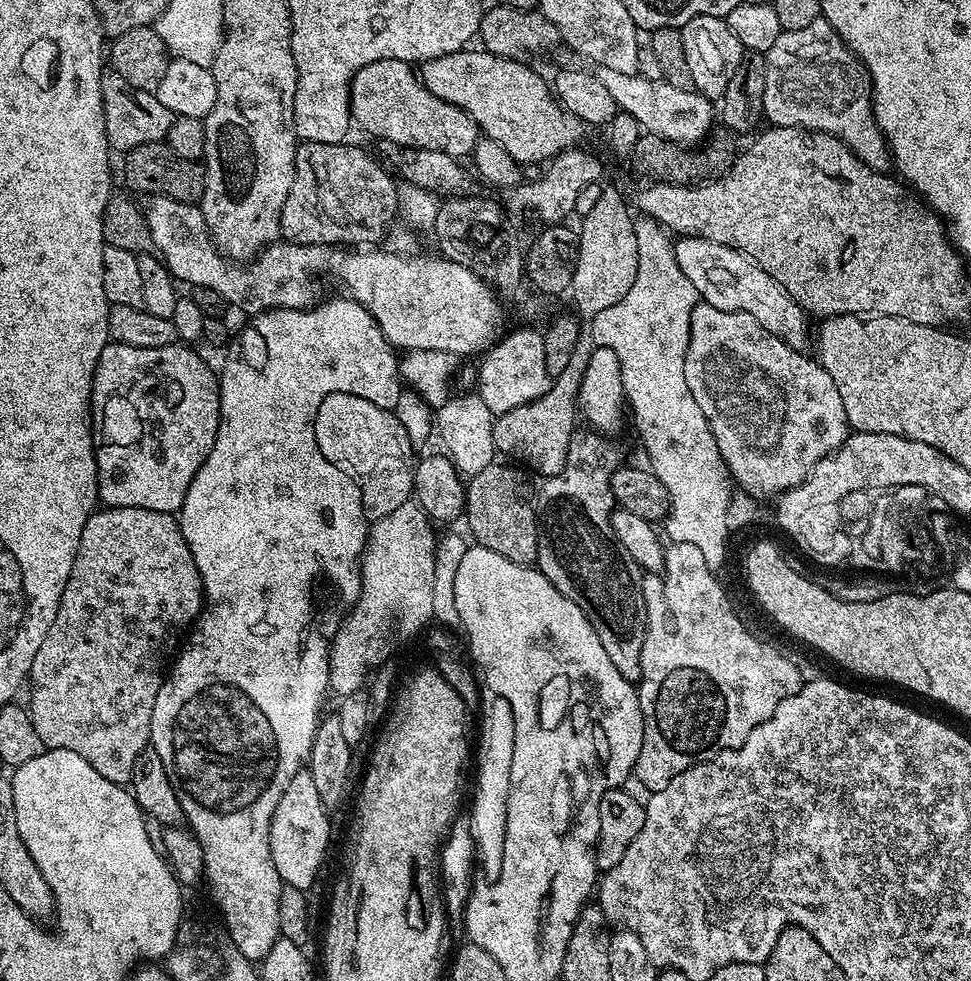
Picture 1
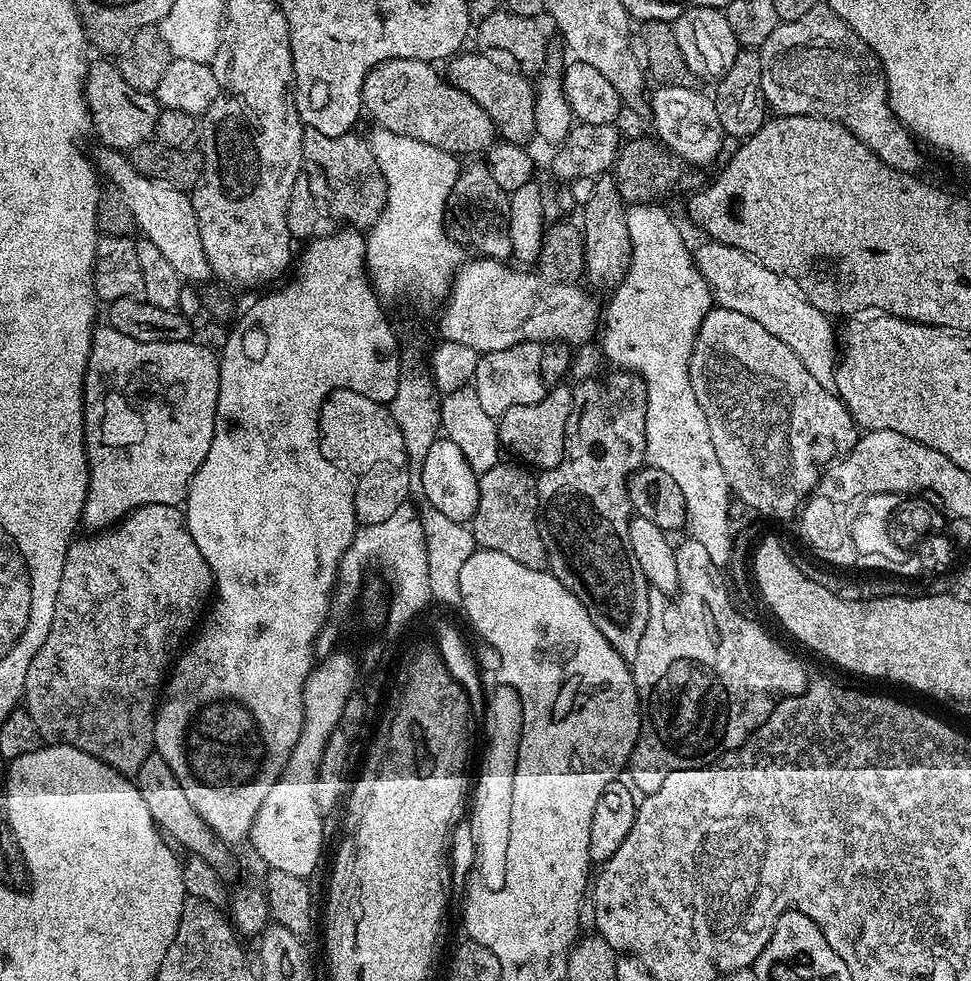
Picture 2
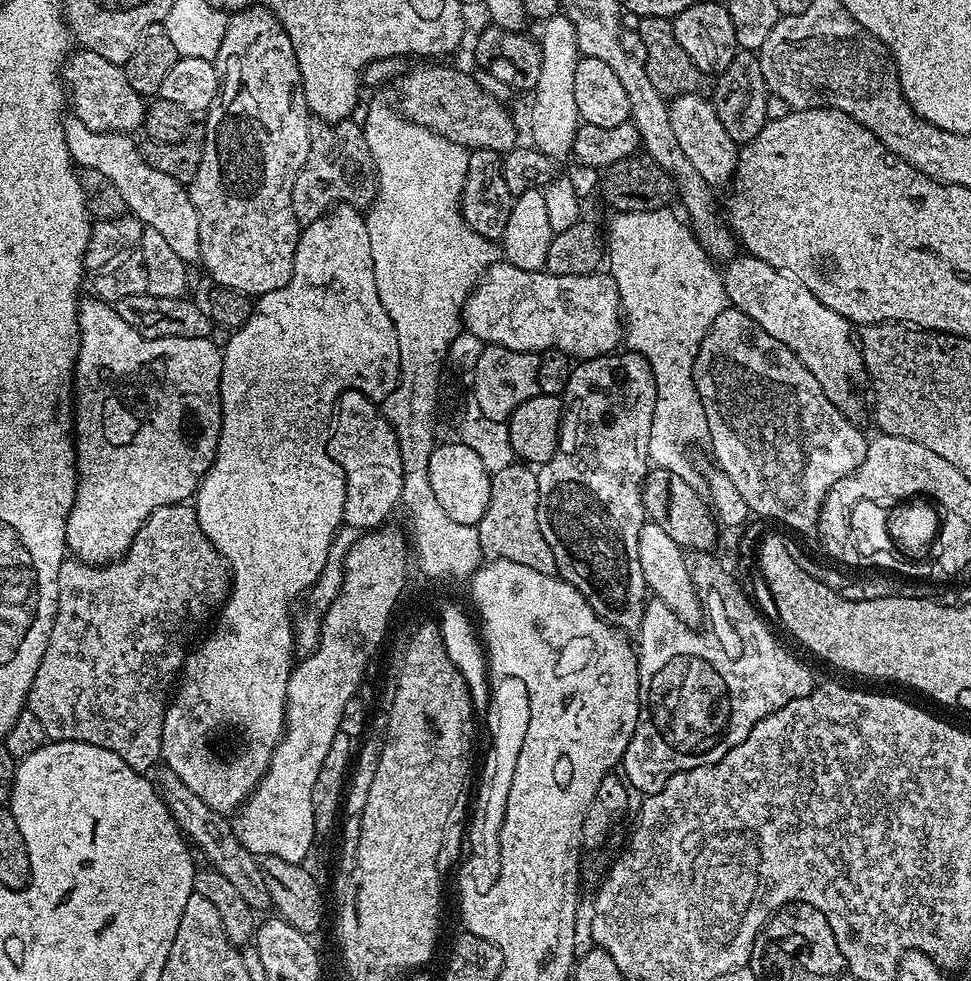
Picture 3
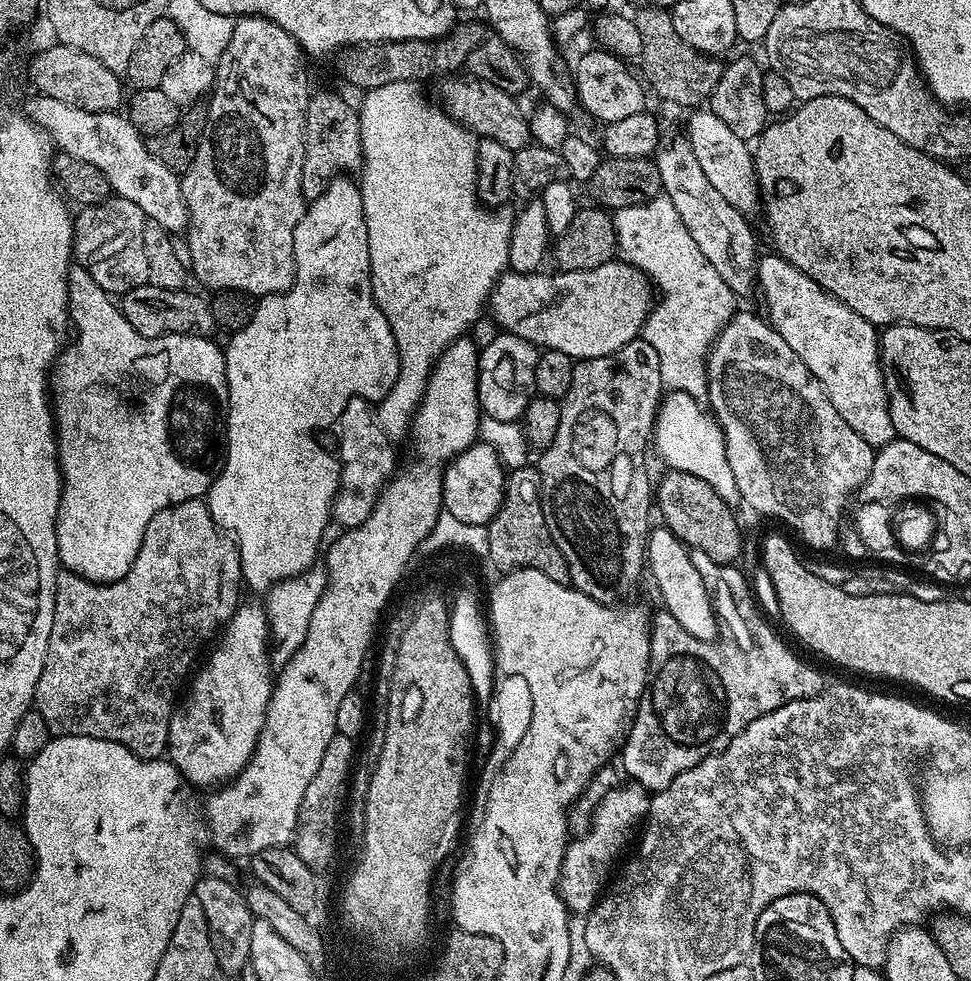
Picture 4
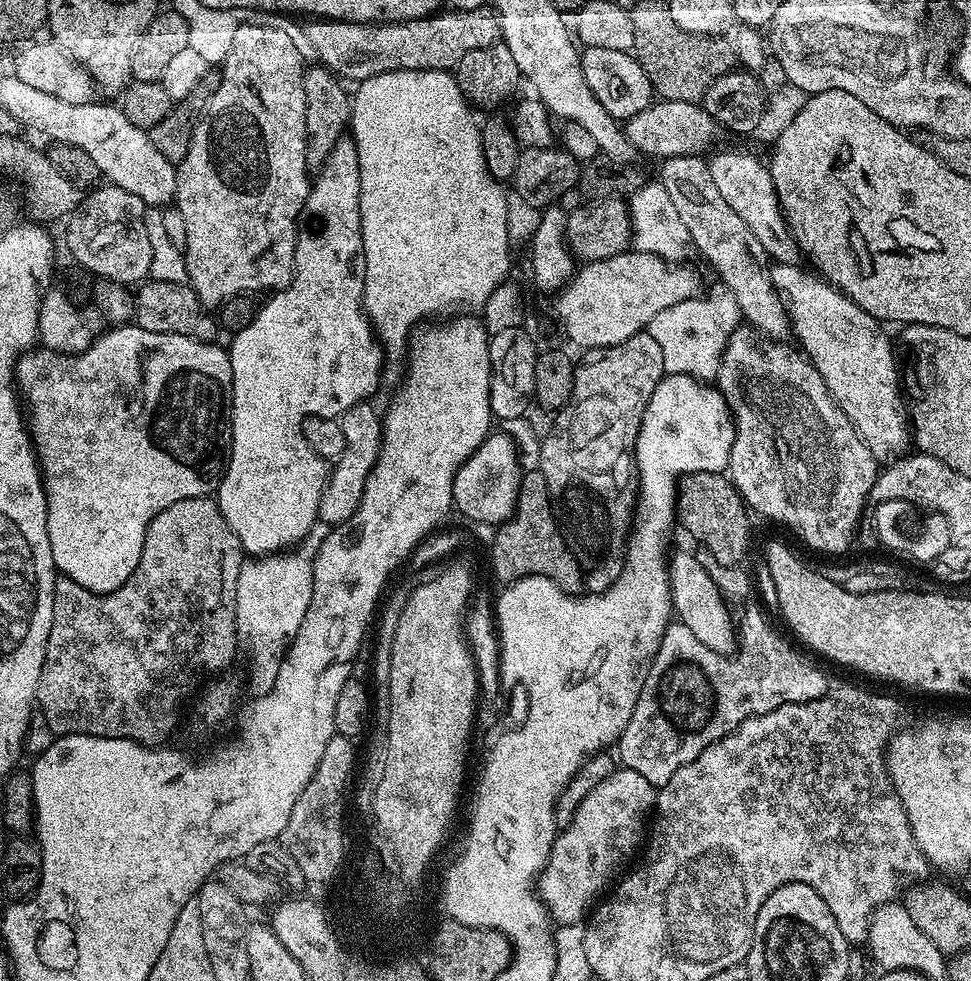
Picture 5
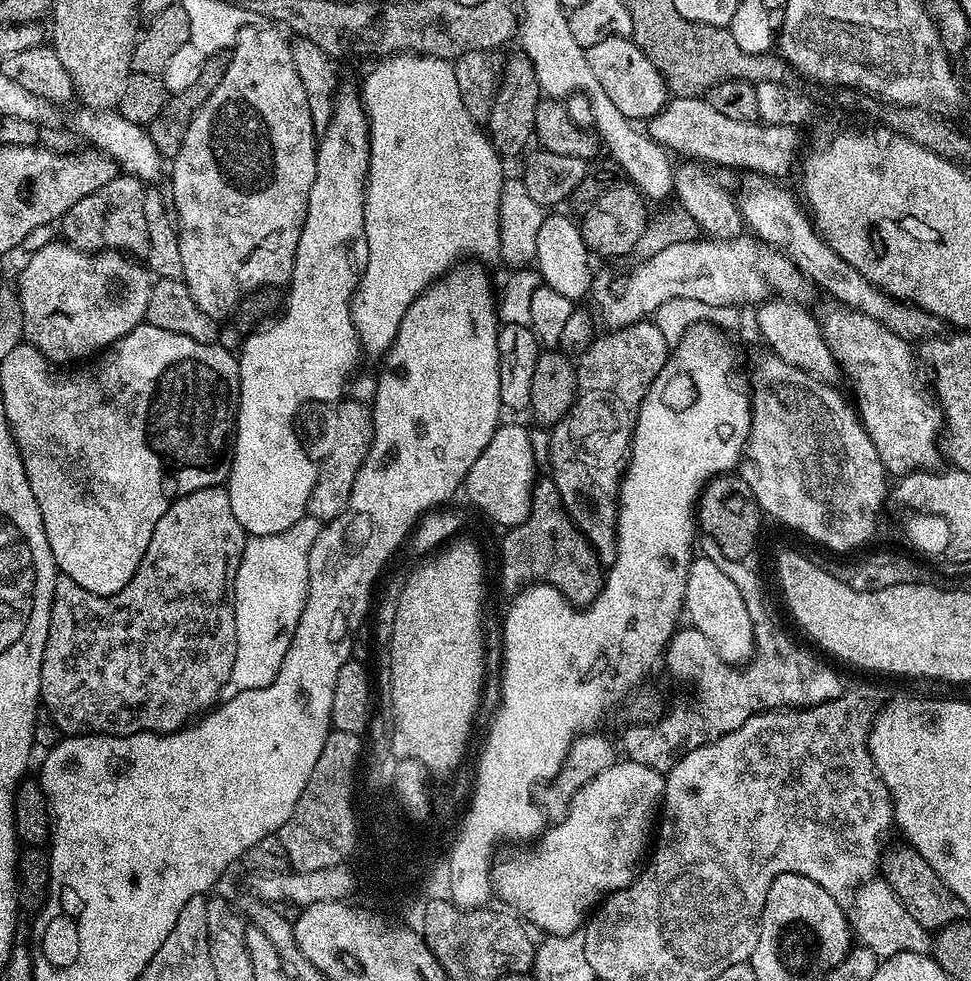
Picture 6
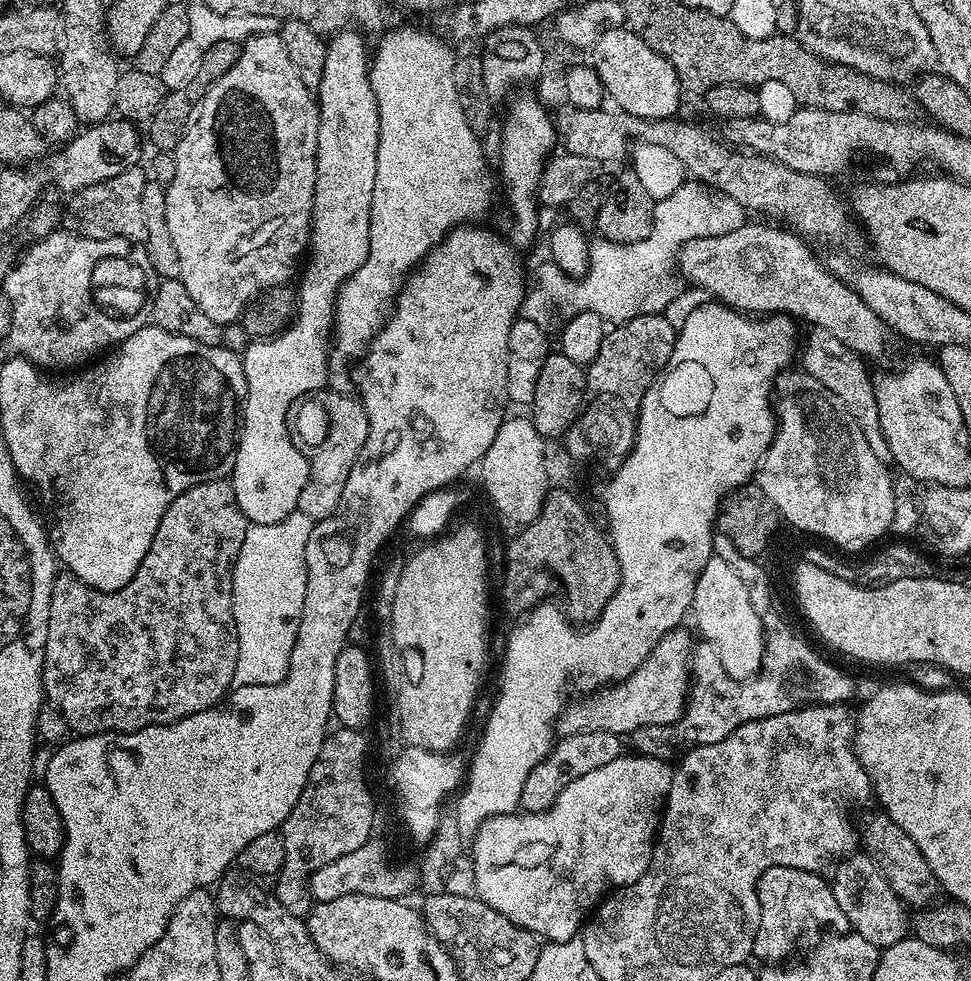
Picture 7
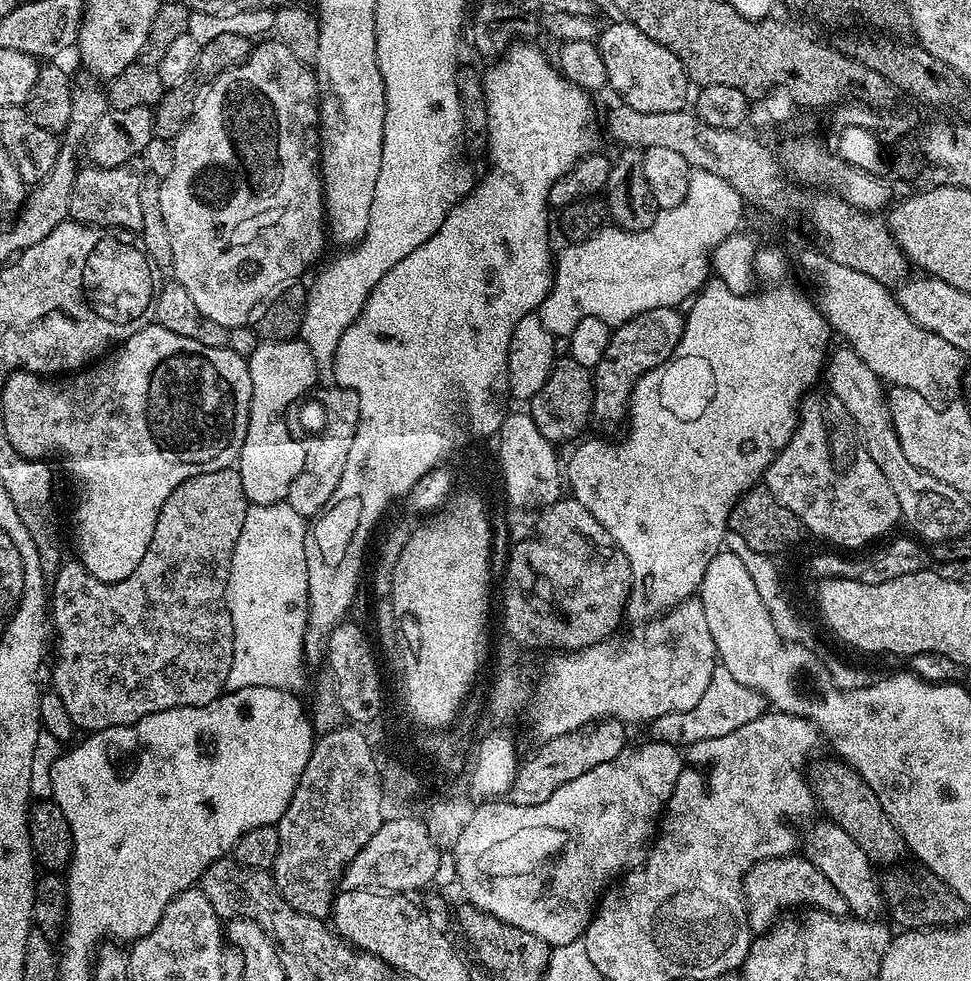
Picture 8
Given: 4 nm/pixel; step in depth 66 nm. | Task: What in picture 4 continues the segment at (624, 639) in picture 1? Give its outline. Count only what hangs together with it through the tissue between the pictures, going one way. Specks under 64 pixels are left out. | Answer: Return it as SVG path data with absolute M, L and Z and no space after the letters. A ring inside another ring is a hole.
M642 338L630 341L622 350L614 350L614 354L606 354L606 358L590 358L581 360L574 370L574 382L570 382L570 390L562 398L560 404L560 421L558 422L557 432L548 446L539 454L538 469L541 474L541 502L542 510L545 514L546 526L549 527L550 537L557 544L562 552L562 557L566 558L566 566L569 567L569 576L571 587L576 587L581 597L597 600L603 604L613 606L627 601L632 591L636 588L636 583L640 580L640 571L644 572L646 568L645 548L648 544L648 535L650 523L648 524L648 515L654 512L654 484L648 481L648 468L644 465L643 452L650 448L650 441L654 436L656 427L656 413L659 412L662 403L662 393L665 391L660 373L660 363L658 362L658 353L650 342Z

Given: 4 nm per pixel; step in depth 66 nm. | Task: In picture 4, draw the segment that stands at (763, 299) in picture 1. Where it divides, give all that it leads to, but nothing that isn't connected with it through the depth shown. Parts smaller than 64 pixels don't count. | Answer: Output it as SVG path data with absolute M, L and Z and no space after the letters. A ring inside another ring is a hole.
M769 254L761 255L756 266L756 283L758 292L764 295L764 304L768 307L766 319L782 338L786 338L786 346L802 358L802 362L818 378L822 390L826 390L826 398L838 414L846 421L846 426L854 430L874 450L880 449L883 444L888 444L894 438L892 423L890 422L890 410L888 409L888 390L884 384L884 365L880 362L880 338L877 325L872 324L862 314L850 310L838 298L834 298L814 278L802 274L790 262L786 262L781 256Z

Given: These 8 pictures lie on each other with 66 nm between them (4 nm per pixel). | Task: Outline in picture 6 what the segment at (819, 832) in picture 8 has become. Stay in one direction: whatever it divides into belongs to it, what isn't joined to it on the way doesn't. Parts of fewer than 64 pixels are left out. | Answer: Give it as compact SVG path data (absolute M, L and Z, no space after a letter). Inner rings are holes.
M873 878L860 885L858 894L851 897L852 912L850 908L850 927L855 939L865 948L869 948L875 956L883 958L894 956L903 952L927 953L930 948L930 936L914 917L910 910L902 906L898 894L883 878Z

